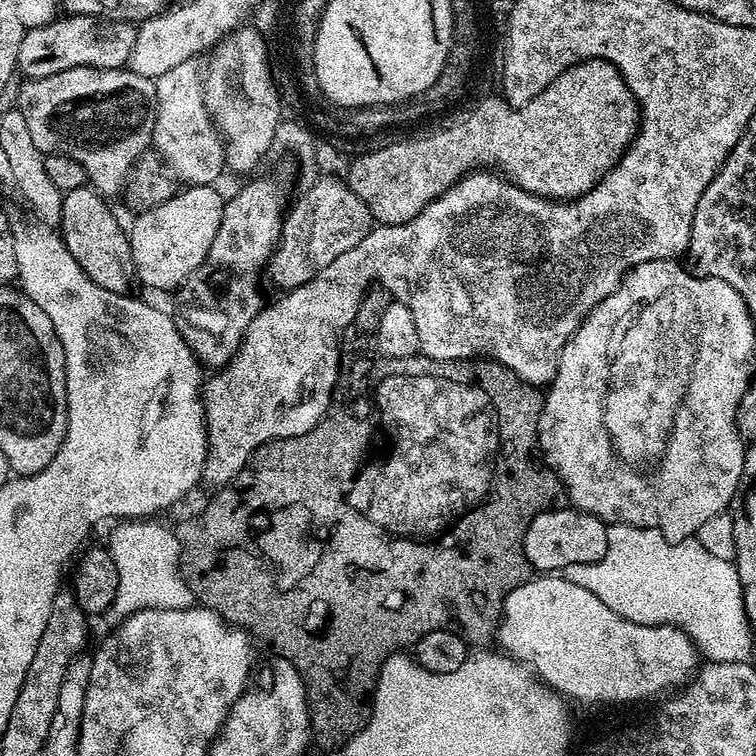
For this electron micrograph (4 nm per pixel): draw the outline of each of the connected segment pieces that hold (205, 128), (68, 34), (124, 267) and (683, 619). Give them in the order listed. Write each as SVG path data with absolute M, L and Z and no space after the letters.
M187 60L156 77L156 121L152 144L177 181L188 186L215 185L216 179L226 172L226 145L204 104L204 80L201 69L199 72L196 66L196 60Z
M61 15L49 24L25 31L22 46L18 46L16 63L19 71L29 80L46 78L50 74L62 74L62 70L74 70L76 66L87 68L124 68L130 56L130 50L136 41L136 28L123 20L101 20L94 16Z
M85 186L63 193L61 220L58 227L64 245L74 254L78 266L82 266L90 279L98 282L106 290L127 293L136 280L134 254L128 241L128 232L120 225L118 217L112 213L107 199L95 188Z
M721 514L710 518L710 522L705 522L702 527L697 530L694 538L689 538L687 540L668 540L657 528L612 526L608 529L608 549L603 558L598 562L590 562L589 564L563 566L562 575L564 579L574 582L586 590L590 590L590 594L602 598L602 602L606 602L606 606L610 606L610 610L622 614L622 618L626 618L630 622L638 622L639 624L673 624L675 628L682 629L682 631L690 637L692 643L696 645L699 655L703 657L705 661L742 662L746 664L753 659L751 656L752 632L754 632L754 628L753 625L748 623L748 615L744 609L744 603L742 602L742 582L738 582L738 570L736 569L735 563L732 561L733 556L732 518L731 515L728 514Z

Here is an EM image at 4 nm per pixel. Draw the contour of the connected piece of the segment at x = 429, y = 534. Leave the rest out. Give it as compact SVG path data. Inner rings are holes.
M271 440L269 444L263 444L245 462L242 471L217 491L220 493L205 506L204 512L181 522L180 528L178 527L180 573L186 586L190 586L197 605L217 612L226 623L244 629L257 641L265 640L276 651L277 657L288 660L299 670L300 677L304 679L304 687L308 690L308 717L312 723L312 740L320 743L325 750L331 750L341 748L346 741L354 739L356 733L363 730L364 725L368 723L368 695L375 689L376 679L380 677L382 669L391 661L388 659L395 652L400 652L403 648L411 649L422 636L434 630L447 628L452 632L461 633L472 646L488 646L491 645L488 644L491 640L493 643L500 626L500 614L504 611L505 598L510 594L510 590L523 584L530 576L530 562L524 556L526 530L537 514L548 511L548 500L553 500L556 505L561 503L565 490L557 476L532 476L532 480L536 480L532 488L508 488L508 468L504 486L498 480L494 480L493 461L488 465L488 484L484 485L483 492L472 504L461 509L461 512L455 512L443 519L443 523L433 531L397 531L396 528L389 528L387 524L376 525L370 518L364 517L350 504L347 492L341 496L328 496L328 500L320 500L316 492L308 492L308 488L304 488L300 480L292 480L292 476L296 476L296 472L292 472L292 464L288 464L292 456L296 456L296 452L292 452L292 448L288 448L288 444L283 444L280 440Z

